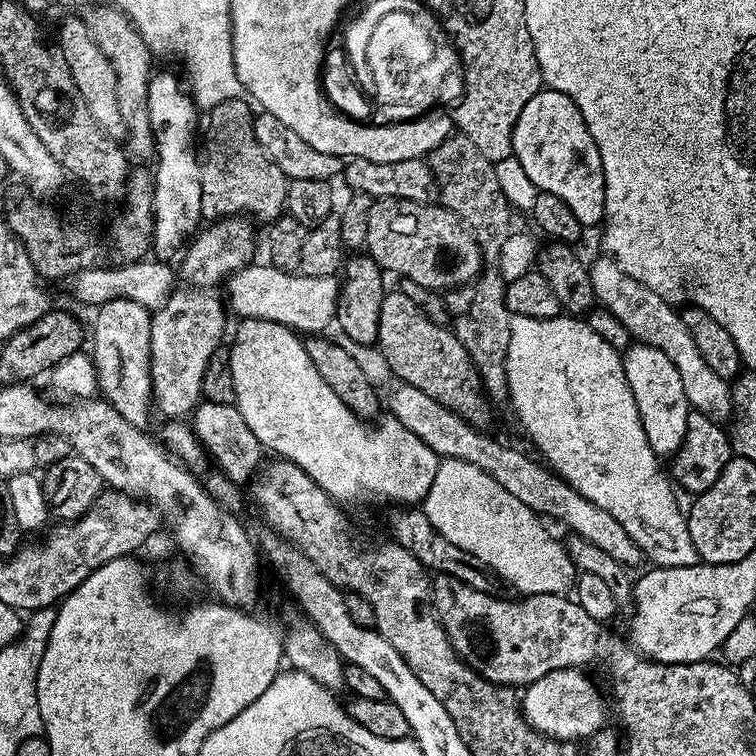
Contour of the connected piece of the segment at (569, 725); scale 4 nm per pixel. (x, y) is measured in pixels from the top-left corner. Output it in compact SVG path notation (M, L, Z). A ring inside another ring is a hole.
M559 668L548 672L542 678L538 678L533 684L527 685L522 692L522 715L524 721L533 730L541 732L543 736L549 736L552 740L565 742L580 742L580 739L591 738L605 727L604 724L604 700L596 689L596 684L591 680L587 671L578 668Z

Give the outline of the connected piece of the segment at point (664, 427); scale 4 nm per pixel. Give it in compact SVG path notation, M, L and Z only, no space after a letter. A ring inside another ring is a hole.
M633 343L622 357L626 382L629 383L630 394L634 394L634 402L638 406L638 414L646 430L648 445L656 451L657 457L671 457L684 445L684 435L688 429L690 405L686 390L682 390L682 378L678 378L674 362L670 362L670 358L662 354L662 350L649 344Z

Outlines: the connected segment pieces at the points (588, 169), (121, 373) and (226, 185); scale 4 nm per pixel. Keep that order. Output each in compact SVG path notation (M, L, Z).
M544 86L522 106L512 135L512 155L522 164L534 186L562 198L562 202L574 210L574 218L578 218L580 224L599 225L603 221L606 186L602 158L598 146L594 146L594 138L590 138L590 130L586 130L582 110L578 110L566 94Z
M111 300L95 309L90 357L96 365L103 399L136 427L143 427L152 412L152 355L150 326L152 312L133 300Z
M230 98L226 102L218 102L218 106L214 106L207 113L208 116L208 129L203 129L202 132L202 147L199 149L199 162L201 170L201 214L203 219L208 222L215 222L224 219L226 216L239 216L241 214L251 214L253 217L261 216L264 222L271 222L277 220L280 215L285 211L286 208L286 194L288 193L288 182L287 176L282 174L282 170L270 159L266 154L266 150L262 150L262 146L258 142L258 138L254 134L254 122L256 116L250 110L250 106L246 102L238 102L238 98Z

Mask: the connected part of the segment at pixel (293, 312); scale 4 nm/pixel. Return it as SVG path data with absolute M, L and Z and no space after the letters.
M250 262L247 267L241 268L239 272L232 273L226 281L228 296L226 292L226 304L229 309L237 312L237 317L249 320L270 320L285 324L297 334L320 334L328 327L333 327L336 318L336 303L340 297L341 281L336 276L326 278L310 278L296 272L286 272L283 268L276 268L271 262L256 264Z

